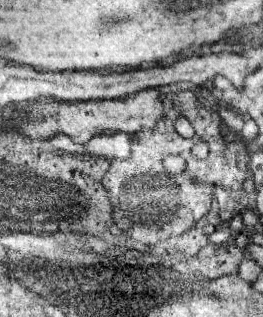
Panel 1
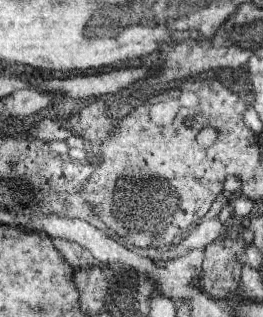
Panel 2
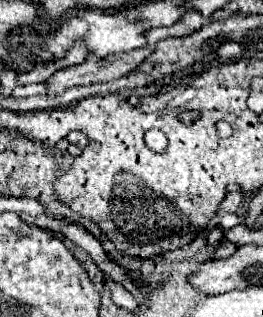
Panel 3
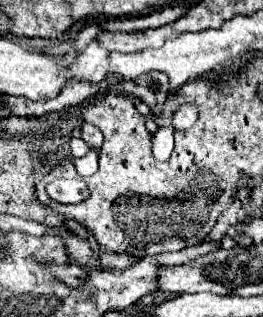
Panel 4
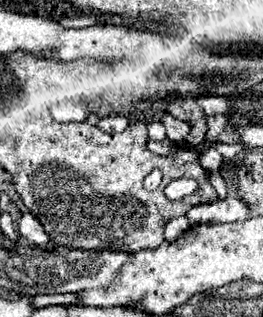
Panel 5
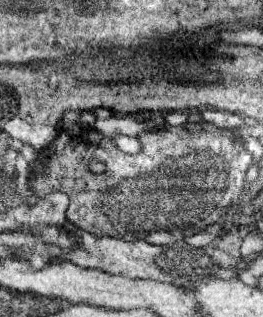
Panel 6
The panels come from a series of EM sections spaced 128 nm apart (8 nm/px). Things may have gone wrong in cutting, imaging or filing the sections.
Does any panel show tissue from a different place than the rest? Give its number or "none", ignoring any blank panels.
none

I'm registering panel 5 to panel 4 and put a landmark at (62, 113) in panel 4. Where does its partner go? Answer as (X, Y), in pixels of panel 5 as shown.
(195, 116)

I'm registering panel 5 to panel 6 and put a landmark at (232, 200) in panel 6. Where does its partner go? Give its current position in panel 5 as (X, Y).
(25, 203)

